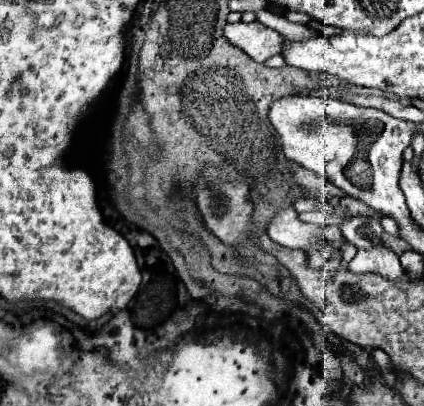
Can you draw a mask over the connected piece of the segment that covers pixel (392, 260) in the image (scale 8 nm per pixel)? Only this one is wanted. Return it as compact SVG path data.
M379 244L377 248L371 248L371 252L367 250L357 250L355 258L349 262L349 270L351 272L377 272L377 274L383 274L391 280L399 280L403 282L405 280L405 272L399 264L399 256L387 248L385 244Z

